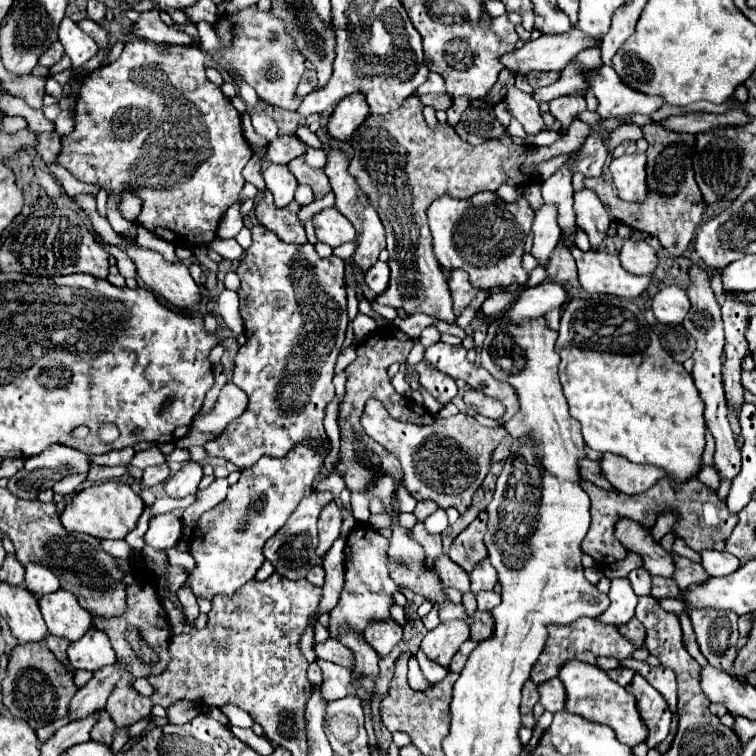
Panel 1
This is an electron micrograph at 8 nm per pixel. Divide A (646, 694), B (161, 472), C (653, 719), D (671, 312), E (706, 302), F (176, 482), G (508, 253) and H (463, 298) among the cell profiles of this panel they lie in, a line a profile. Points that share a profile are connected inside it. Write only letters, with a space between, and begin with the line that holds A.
A C
B
D
E
F
G
H

